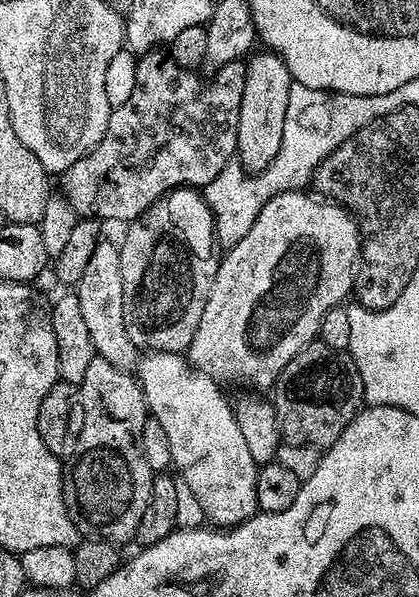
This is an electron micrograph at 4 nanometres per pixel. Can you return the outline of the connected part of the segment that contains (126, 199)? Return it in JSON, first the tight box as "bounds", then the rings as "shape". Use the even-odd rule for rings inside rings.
{"bounds":[60,48,245,224],"shape":[[[161,48],[149,50],[146,54],[138,57],[137,67],[135,68],[134,92],[131,93],[131,96],[128,97],[125,104],[111,110],[109,123],[107,124],[107,132],[103,132],[103,140],[99,140],[99,144],[95,144],[95,148],[91,148],[91,152],[87,152],[82,158],[75,160],[75,164],[71,164],[71,168],[67,168],[60,175],[60,193],[69,201],[71,208],[77,215],[96,216],[101,220],[114,218],[115,221],[122,222],[122,224],[134,222],[150,204],[156,202],[157,199],[163,197],[164,194],[168,194],[169,191],[178,188],[204,188],[207,184],[211,184],[211,180],[215,180],[215,176],[219,176],[219,172],[223,172],[223,168],[227,163],[234,161],[237,153],[239,104],[243,100],[243,84],[245,83],[245,62],[227,63],[226,66],[215,71],[212,77],[210,77],[213,78],[210,82],[204,82],[199,75],[200,73],[175,64],[173,57]]]}

